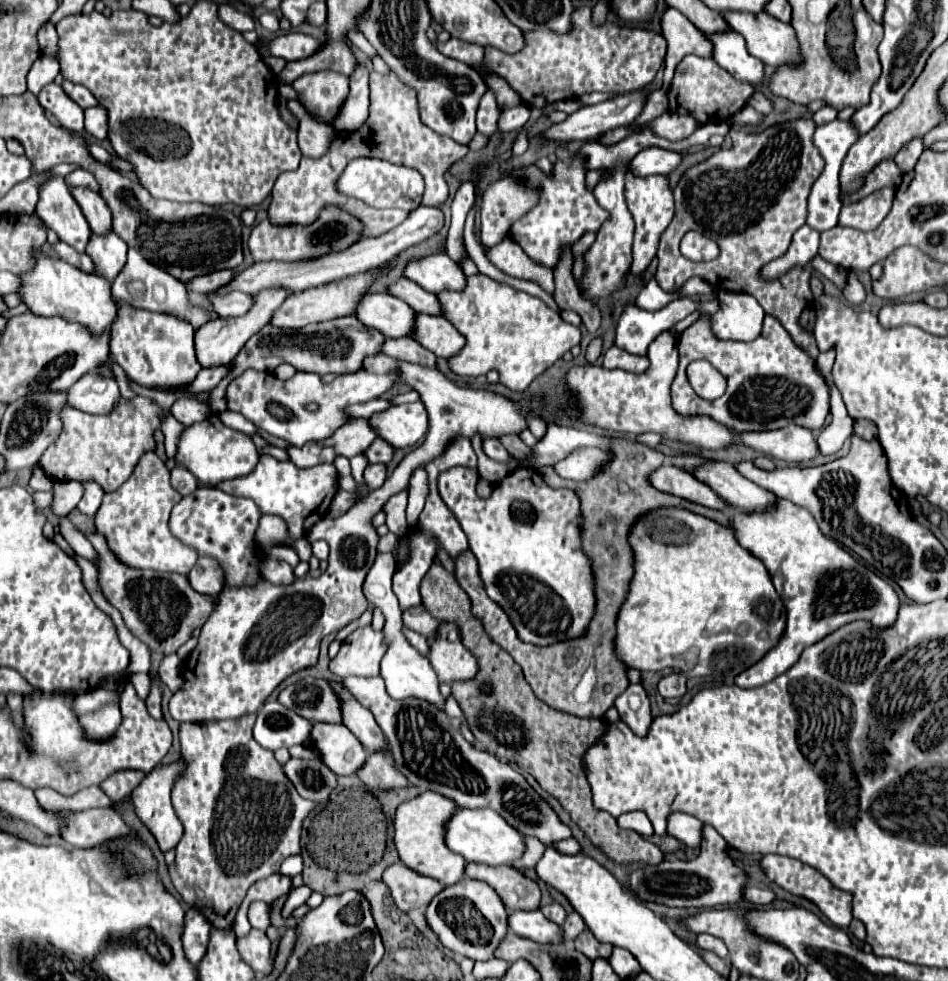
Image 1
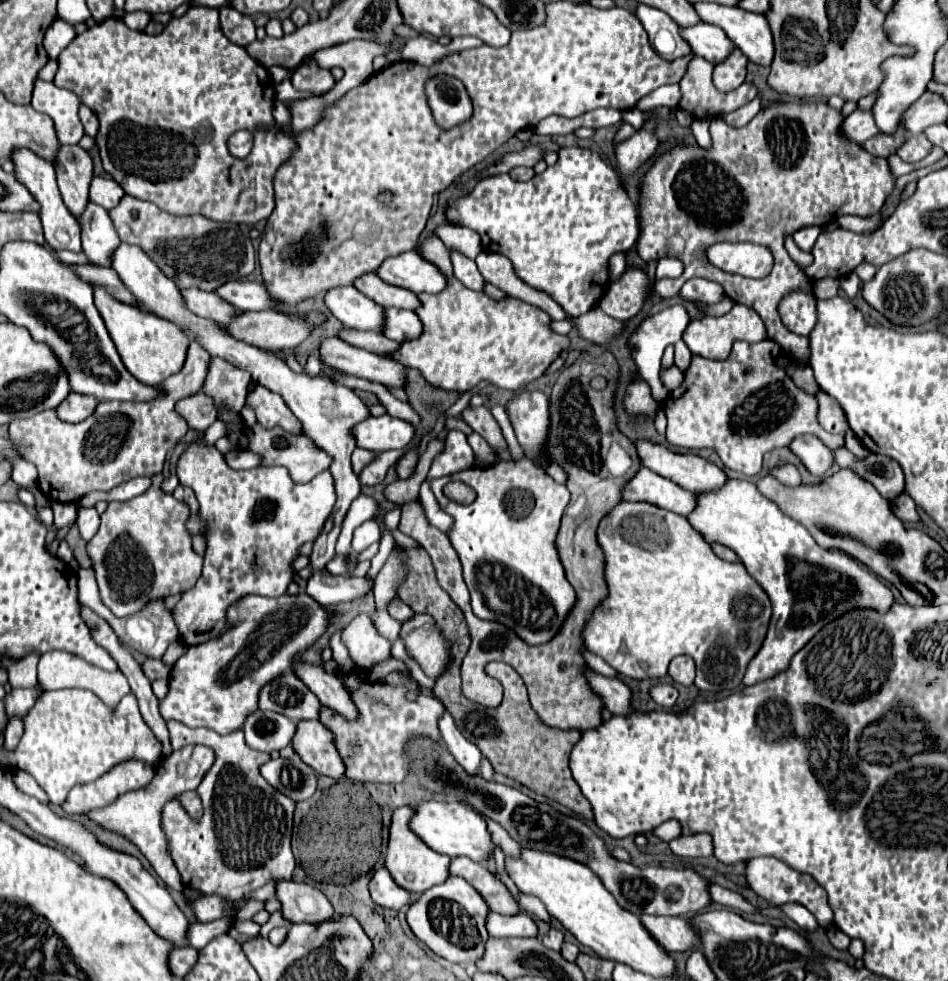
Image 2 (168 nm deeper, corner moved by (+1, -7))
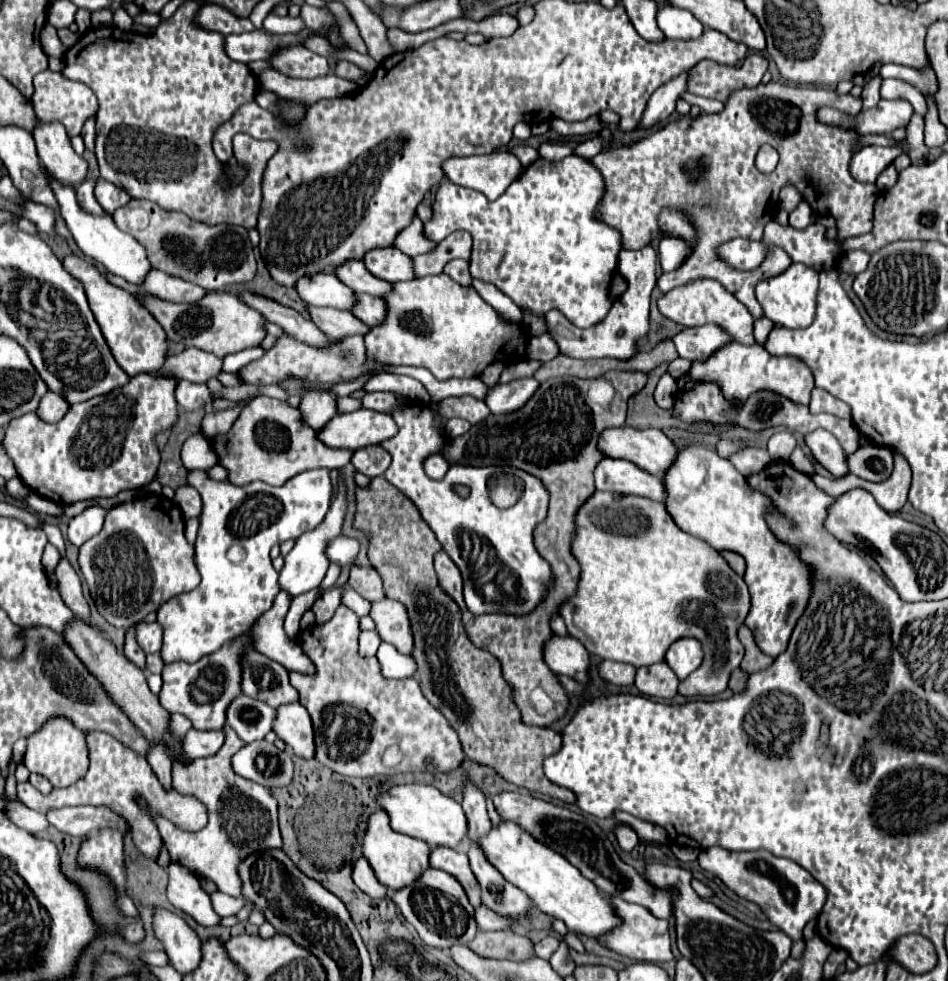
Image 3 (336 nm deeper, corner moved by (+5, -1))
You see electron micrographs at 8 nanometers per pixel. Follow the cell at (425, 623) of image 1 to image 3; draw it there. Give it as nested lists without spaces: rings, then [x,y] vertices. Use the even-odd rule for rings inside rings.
[[[351,566],[347,582],[353,590],[357,590],[369,602],[377,602],[383,596],[383,584],[375,568]]]

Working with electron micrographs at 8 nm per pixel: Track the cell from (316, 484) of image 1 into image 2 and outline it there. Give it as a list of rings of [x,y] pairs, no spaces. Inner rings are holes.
[[[199,432],[195,436],[195,440],[185,448],[185,452],[179,456],[177,462],[177,476],[179,482],[183,486],[189,486],[197,500],[199,500],[199,514],[201,518],[211,524],[209,532],[205,534],[207,540],[207,552],[205,552],[205,562],[203,562],[203,574],[199,578],[199,582],[187,590],[179,604],[173,608],[175,610],[175,618],[179,620],[179,632],[181,638],[187,646],[195,646],[195,644],[203,644],[207,640],[211,640],[213,636],[221,634],[227,626],[225,620],[225,610],[229,608],[229,604],[237,602],[241,596],[245,594],[261,594],[261,596],[279,596],[283,592],[287,592],[289,582],[295,576],[293,570],[293,562],[299,556],[299,548],[305,542],[313,542],[333,506],[335,506],[335,486],[333,486],[333,478],[331,472],[321,472],[319,476],[315,476],[311,482],[307,484],[295,484],[287,472],[287,468],[281,466],[269,466],[269,468],[253,468],[253,470],[233,470],[223,462],[223,454],[207,444],[203,440],[203,432]]]

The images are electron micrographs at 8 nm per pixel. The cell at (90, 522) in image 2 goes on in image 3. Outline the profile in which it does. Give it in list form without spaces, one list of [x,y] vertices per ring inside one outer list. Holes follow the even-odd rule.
[[[91,506],[79,516],[71,518],[69,520],[69,540],[79,548],[81,544],[85,544],[89,538],[93,538],[101,530],[105,516],[107,516],[105,508]]]

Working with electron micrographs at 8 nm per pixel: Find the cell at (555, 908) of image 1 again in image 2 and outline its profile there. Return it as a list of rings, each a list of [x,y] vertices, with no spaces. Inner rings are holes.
[[[551,926],[551,928],[549,928],[549,932],[543,936],[543,944],[545,944],[547,948],[559,950],[559,948],[561,948],[561,944],[563,944],[563,932]]]

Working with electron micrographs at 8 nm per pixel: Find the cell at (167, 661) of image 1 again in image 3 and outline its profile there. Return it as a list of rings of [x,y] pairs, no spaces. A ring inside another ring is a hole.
[[[135,626],[125,632],[123,652],[125,652],[125,656],[127,656],[133,664],[137,664],[137,668],[143,670],[143,666],[145,666],[145,652],[141,650],[141,646],[139,646],[137,640],[135,640]]]

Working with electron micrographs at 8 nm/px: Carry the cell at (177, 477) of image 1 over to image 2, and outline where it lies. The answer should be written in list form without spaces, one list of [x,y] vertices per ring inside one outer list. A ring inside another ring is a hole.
[[[179,484],[179,486],[175,488],[175,492],[173,492],[173,496],[175,496],[177,500],[185,500],[185,502],[189,504],[189,508],[191,508],[191,512],[197,512],[197,510],[199,510],[199,504],[197,504],[197,498],[193,496],[193,490],[191,490],[191,488],[187,488],[187,486],[183,486],[183,484]]]

